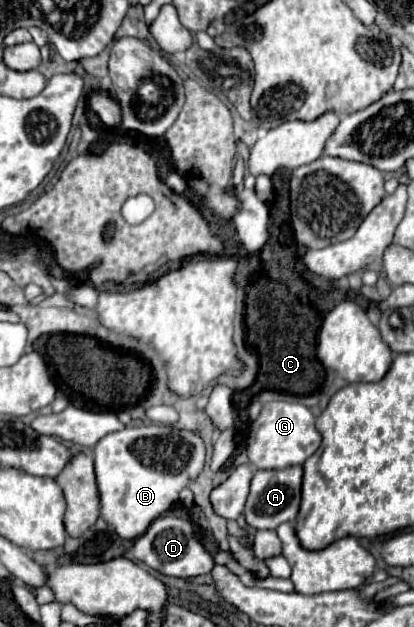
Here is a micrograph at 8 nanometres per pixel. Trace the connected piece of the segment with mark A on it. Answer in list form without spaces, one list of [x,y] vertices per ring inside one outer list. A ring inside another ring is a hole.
[[[289,466],[283,470],[257,470],[251,482],[251,494],[245,504],[247,524],[259,530],[277,528],[281,522],[295,522],[301,504],[303,466]]]

